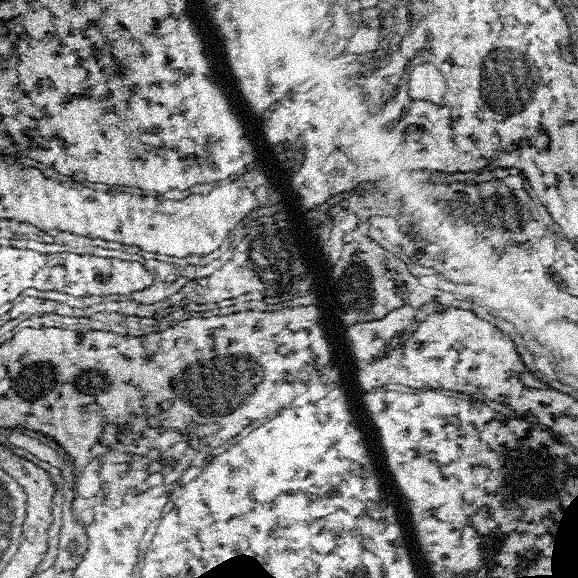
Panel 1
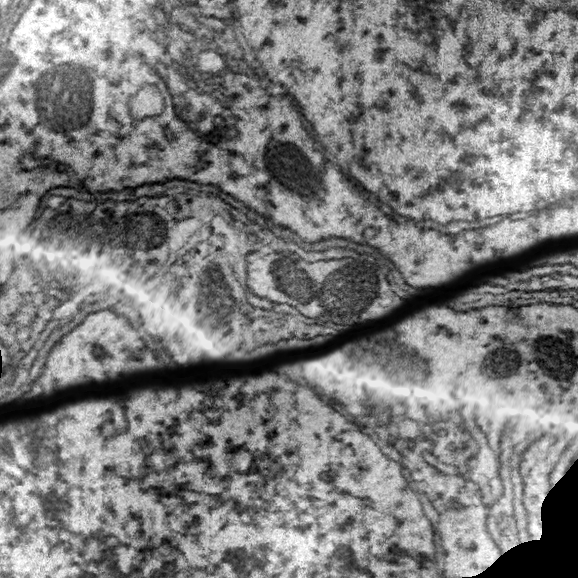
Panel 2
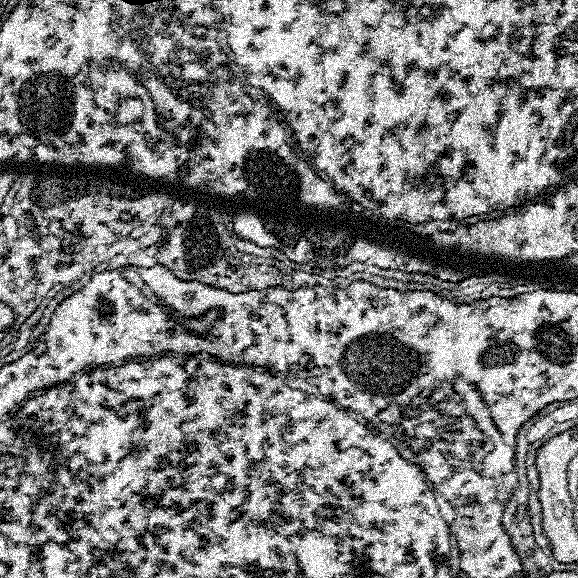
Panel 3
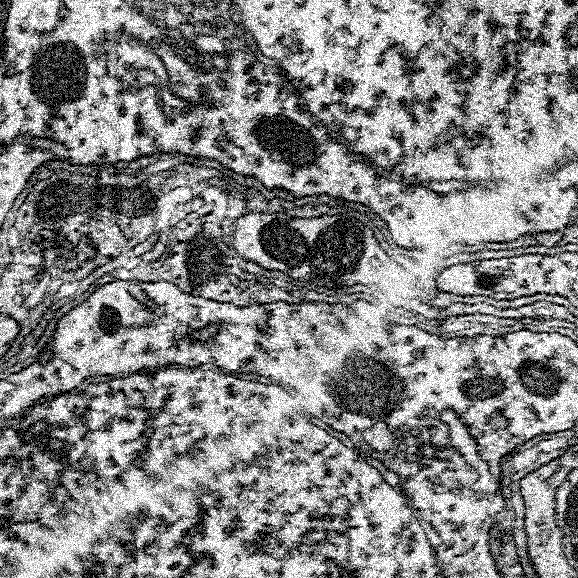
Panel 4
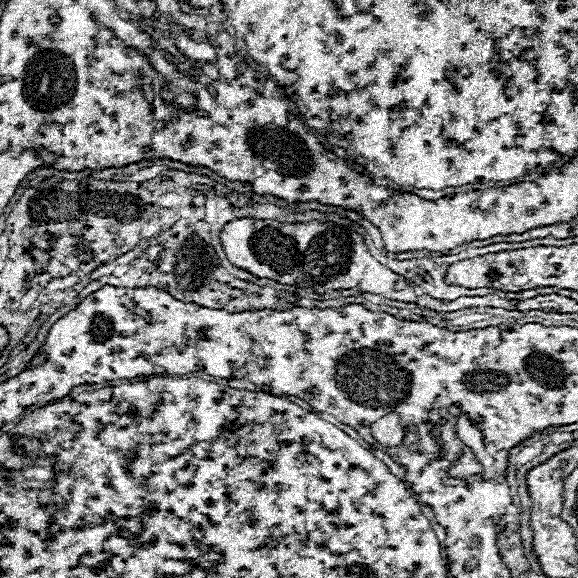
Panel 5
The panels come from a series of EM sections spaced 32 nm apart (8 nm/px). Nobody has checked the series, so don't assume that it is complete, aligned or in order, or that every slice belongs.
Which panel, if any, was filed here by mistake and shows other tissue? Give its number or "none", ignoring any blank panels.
none

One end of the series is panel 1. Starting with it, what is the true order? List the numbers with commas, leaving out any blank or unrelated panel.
1, 2, 3, 4, 5

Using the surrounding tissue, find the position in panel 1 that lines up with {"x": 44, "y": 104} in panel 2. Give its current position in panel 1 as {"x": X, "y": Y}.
{"x": 528, "y": 87}

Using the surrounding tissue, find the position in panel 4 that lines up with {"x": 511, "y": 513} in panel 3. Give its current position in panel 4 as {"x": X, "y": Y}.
{"x": 498, "y": 539}

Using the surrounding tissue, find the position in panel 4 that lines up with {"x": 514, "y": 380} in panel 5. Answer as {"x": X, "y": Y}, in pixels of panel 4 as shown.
{"x": 505, "y": 387}

